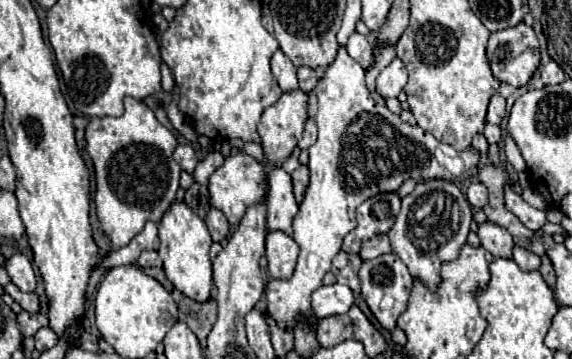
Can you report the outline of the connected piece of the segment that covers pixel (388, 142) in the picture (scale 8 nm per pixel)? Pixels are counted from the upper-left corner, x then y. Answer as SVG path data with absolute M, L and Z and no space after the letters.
M339 48L339 54L337 54L335 62L327 68L325 78L319 80L315 90L317 90L317 96L319 96L319 112L315 116L319 138L309 148L311 180L309 180L309 188L305 192L305 198L299 204L299 212L293 218L293 240L301 248L299 250L299 262L297 262L297 268L295 268L291 278L287 278L287 280L271 278L269 284L267 284L267 292L265 292L267 294L267 312L269 312L269 316L277 322L277 326L281 326L285 330L295 328L297 318L303 318L303 322L311 330L317 326L317 316L313 314L313 308L311 308L311 294L319 286L323 286L323 276L329 272L333 256L341 250L343 238L355 228L355 208L363 200L367 200L371 196L377 196L379 192L395 192L409 178L419 182L419 174L425 180L453 178L453 174L449 170L445 170L445 166L435 158L437 148L441 148L441 152L447 158L461 158L463 172L467 172L467 170L473 172L477 168L477 164L471 164L473 156L469 152L459 152L449 144L437 142L421 126L405 124L405 122L401 122L401 118L397 114L393 114L385 106L377 104L373 100L373 96L369 94L367 86L365 86L363 66L357 64L353 58L349 58L345 48Z

